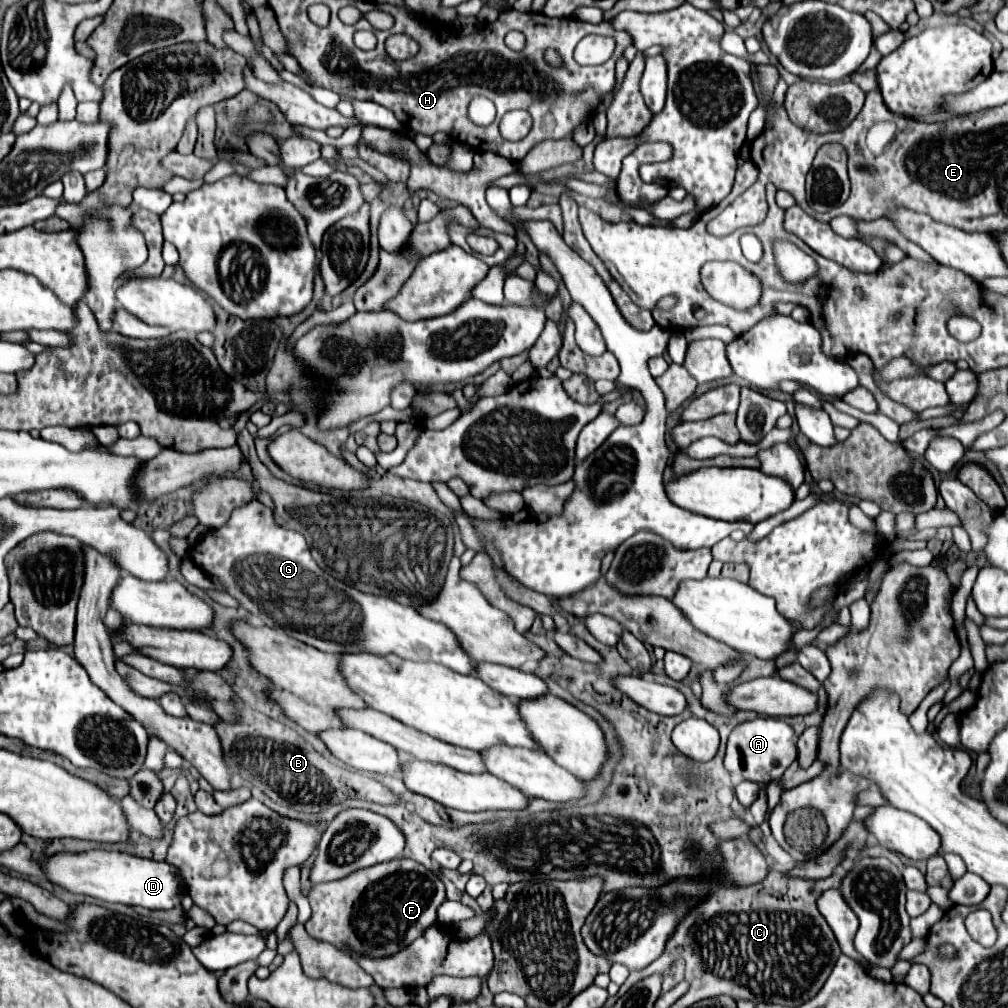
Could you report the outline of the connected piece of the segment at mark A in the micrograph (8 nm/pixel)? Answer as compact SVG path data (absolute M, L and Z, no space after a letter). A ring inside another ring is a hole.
M756 717L752 721L740 723L728 737L724 767L742 779L768 785L770 781L782 777L782 773L796 761L796 735L794 729L778 717Z

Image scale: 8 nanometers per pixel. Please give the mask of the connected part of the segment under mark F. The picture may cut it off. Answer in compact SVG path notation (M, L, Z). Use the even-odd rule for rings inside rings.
M400 857L354 871L340 881L312 887L308 893L312 917L304 927L310 937L332 943L344 953L382 959L396 955L420 937L428 925L436 923L436 909L444 899L444 883L438 875L412 859Z

